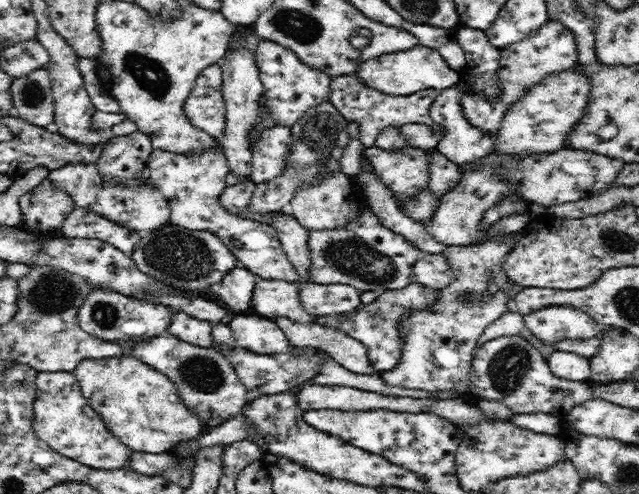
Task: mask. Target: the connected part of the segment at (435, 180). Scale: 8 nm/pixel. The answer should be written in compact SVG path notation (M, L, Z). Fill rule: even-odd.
M436 149L428 156L428 167L430 179L427 186L439 197L455 188L462 179L460 165L455 164Z

